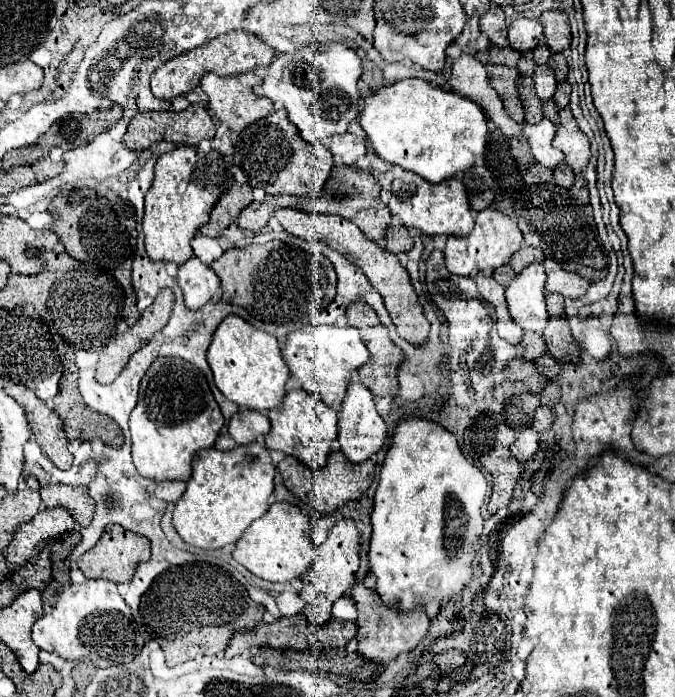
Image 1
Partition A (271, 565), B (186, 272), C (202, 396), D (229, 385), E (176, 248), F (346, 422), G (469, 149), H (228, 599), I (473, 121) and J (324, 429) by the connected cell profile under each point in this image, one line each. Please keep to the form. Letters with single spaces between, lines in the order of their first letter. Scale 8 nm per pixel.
A
B
C
D
E
F
G I
H
J

